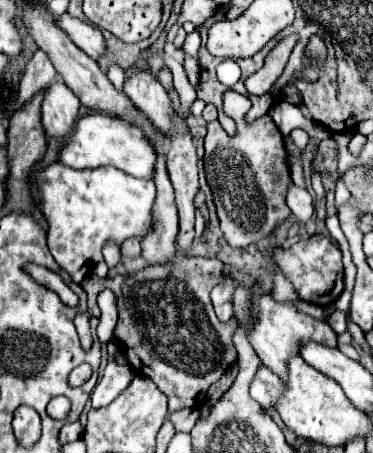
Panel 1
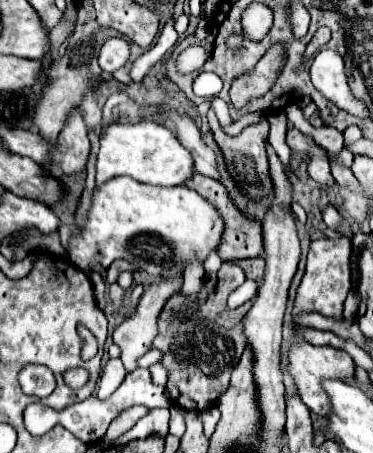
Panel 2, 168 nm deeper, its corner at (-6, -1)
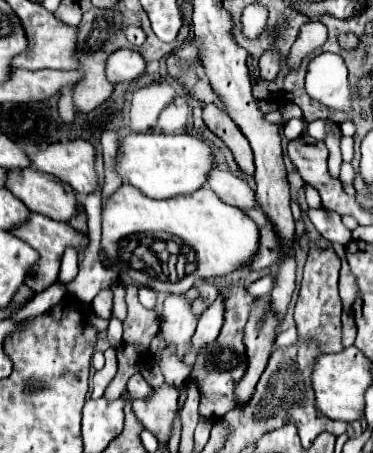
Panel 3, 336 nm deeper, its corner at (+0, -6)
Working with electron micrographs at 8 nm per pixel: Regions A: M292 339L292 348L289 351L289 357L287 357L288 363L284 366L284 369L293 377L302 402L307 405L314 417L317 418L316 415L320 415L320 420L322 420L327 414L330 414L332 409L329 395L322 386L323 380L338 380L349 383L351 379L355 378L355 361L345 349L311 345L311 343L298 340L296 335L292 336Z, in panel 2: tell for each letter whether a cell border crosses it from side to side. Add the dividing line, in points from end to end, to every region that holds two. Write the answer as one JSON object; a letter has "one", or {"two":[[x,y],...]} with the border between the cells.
{"A":"one"}

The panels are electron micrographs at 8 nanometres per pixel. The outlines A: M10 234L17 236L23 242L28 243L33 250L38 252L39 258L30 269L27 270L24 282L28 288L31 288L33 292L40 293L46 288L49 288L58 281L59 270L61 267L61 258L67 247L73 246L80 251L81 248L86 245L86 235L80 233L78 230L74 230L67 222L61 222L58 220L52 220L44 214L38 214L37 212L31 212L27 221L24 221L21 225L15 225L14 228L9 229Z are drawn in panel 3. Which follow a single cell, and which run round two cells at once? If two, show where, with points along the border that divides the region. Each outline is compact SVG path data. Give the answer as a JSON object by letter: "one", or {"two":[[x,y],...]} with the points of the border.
{"A":"one"}

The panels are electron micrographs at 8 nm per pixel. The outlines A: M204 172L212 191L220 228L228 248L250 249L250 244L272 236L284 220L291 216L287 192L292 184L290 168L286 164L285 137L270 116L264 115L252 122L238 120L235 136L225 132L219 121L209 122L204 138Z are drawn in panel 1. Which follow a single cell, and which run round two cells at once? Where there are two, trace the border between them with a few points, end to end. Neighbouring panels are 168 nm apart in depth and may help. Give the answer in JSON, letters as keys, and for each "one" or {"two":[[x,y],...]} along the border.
{"A":"one"}

